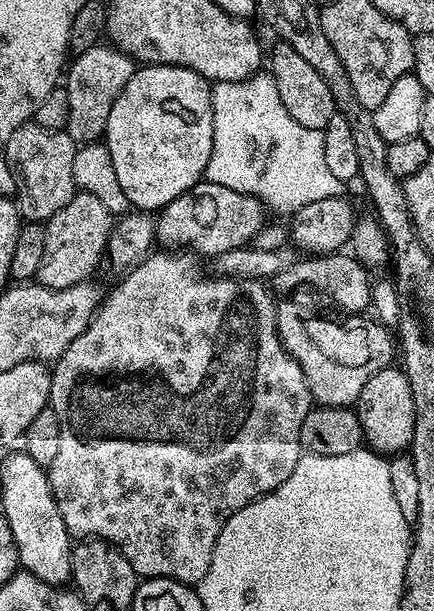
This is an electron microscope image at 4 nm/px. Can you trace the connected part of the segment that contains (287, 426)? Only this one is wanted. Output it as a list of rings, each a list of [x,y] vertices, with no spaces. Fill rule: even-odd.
[[[173,251],[157,252],[150,252],[138,261],[110,293],[108,290],[101,308],[83,335],[79,335],[79,339],[75,339],[75,343],[71,343],[71,347],[67,347],[52,366],[49,405],[59,415],[61,430],[59,455],[55,455],[55,463],[48,465],[47,472],[53,498],[59,507],[59,515],[63,515],[70,538],[108,541],[121,552],[127,563],[131,563],[138,578],[166,577],[193,587],[203,579],[203,575],[207,575],[207,567],[211,567],[211,551],[215,551],[215,539],[219,539],[219,531],[223,531],[227,519],[255,499],[275,491],[275,487],[295,471],[295,463],[299,463],[303,455],[303,421],[315,402],[299,363],[295,363],[279,339],[277,301],[265,281],[220,275],[201,277],[196,256],[178,255]]]

